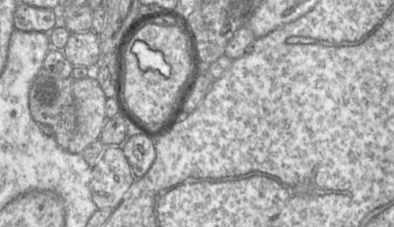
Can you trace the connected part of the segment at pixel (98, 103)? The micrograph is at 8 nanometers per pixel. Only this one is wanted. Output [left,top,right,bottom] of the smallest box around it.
[68,78,107,153]

